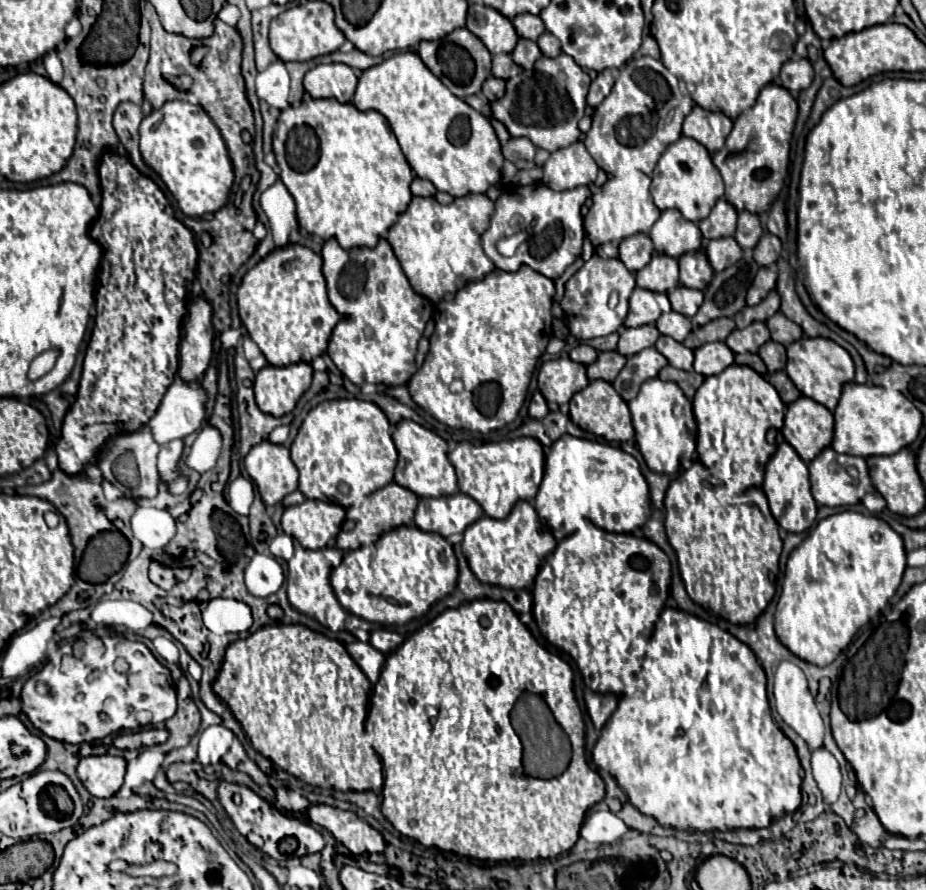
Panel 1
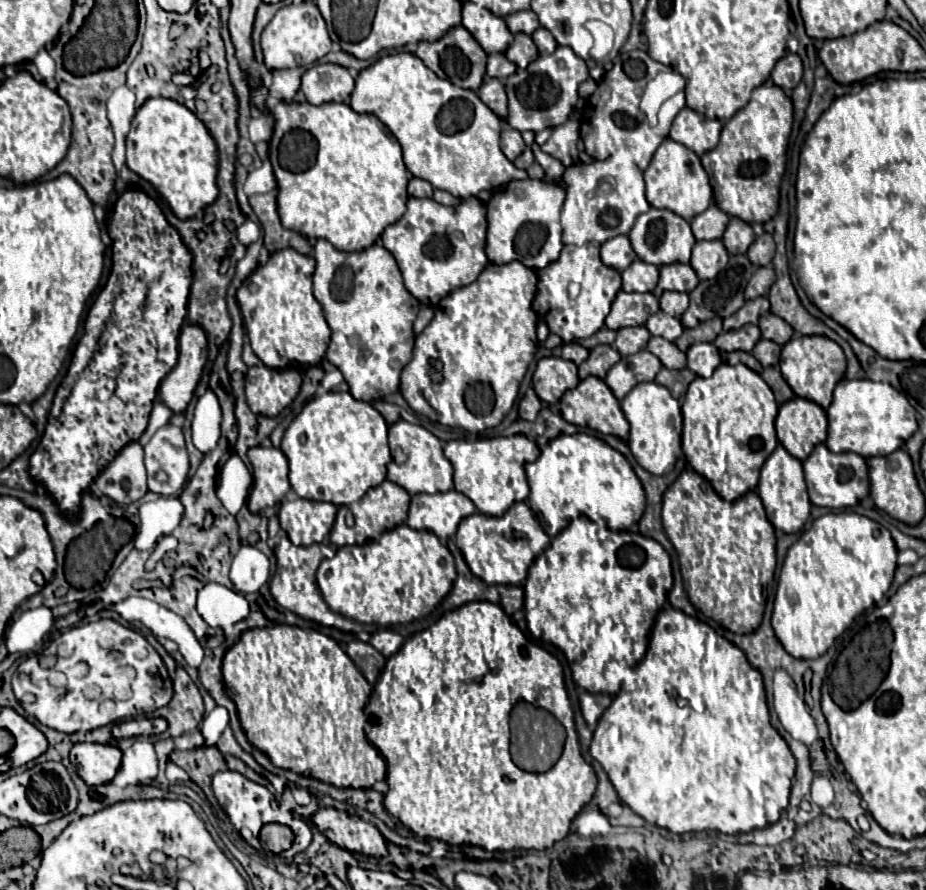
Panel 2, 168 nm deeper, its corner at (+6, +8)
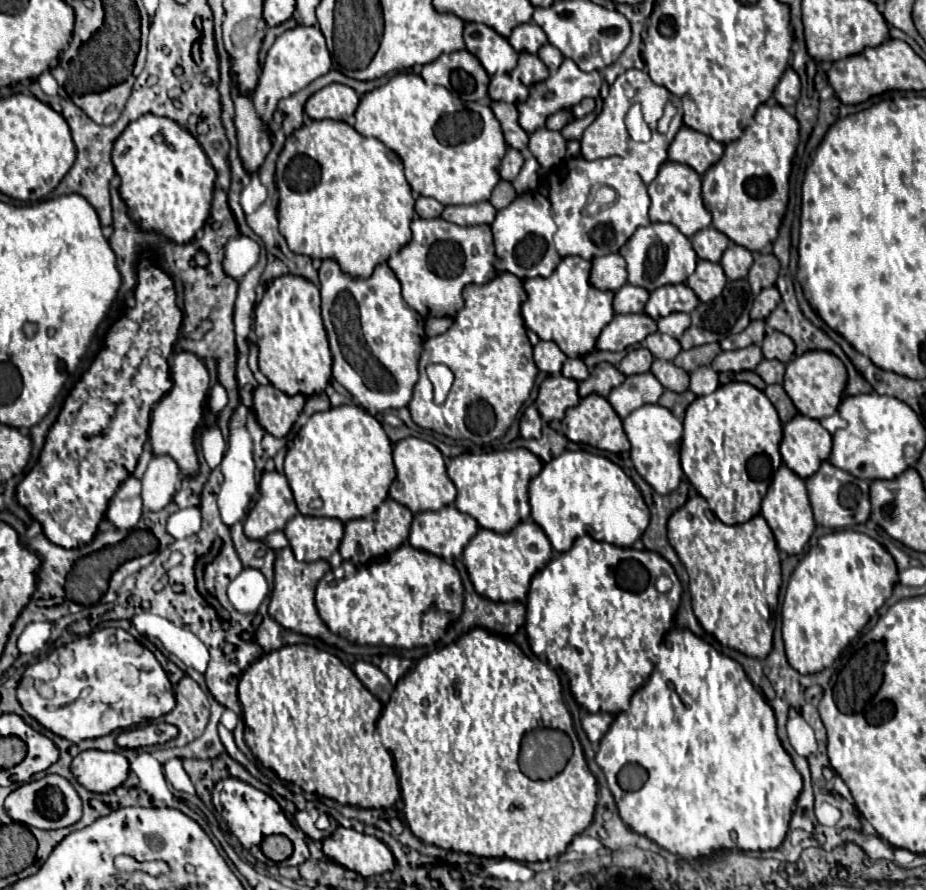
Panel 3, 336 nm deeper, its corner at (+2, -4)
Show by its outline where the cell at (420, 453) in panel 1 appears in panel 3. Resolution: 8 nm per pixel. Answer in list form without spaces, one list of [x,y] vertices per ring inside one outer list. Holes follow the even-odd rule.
[[[403,438],[393,446],[393,460],[397,468],[397,480],[389,488],[389,496],[411,512],[439,510],[455,502],[455,484],[447,476],[443,454],[421,438]]]

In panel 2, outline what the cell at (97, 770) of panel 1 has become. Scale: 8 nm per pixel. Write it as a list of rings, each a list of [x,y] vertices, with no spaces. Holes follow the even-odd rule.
[[[75,744],[69,756],[77,774],[87,786],[99,786],[113,780],[121,766],[121,750],[111,744]]]

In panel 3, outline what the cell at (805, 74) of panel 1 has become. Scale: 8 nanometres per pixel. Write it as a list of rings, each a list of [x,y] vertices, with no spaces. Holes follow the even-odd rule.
[[[787,68],[783,78],[779,80],[779,84],[775,86],[773,96],[775,96],[775,100],[779,104],[783,104],[783,108],[793,108],[797,98],[799,98],[799,94],[801,94],[799,76],[797,76],[797,72],[793,68]]]

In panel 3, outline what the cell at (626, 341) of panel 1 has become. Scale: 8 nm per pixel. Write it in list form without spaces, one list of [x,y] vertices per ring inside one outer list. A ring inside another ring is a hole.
[[[637,348],[637,350],[631,350],[619,364],[619,370],[625,374],[625,376],[631,376],[631,374],[641,374],[641,372],[649,372],[651,368],[651,362],[653,362],[653,354],[647,350],[647,348]]]

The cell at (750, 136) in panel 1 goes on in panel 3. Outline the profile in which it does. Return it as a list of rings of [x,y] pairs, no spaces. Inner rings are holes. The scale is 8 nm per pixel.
[[[761,104],[743,136],[725,144],[723,158],[703,174],[703,200],[713,214],[713,228],[751,252],[777,238],[789,200],[789,174],[797,142],[799,122],[795,116],[781,104]]]

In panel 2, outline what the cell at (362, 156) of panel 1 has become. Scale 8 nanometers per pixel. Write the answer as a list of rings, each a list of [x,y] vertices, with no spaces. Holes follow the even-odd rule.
[[[279,102],[275,108],[275,130],[271,136],[271,164],[277,178],[279,218],[283,228],[305,238],[325,238],[339,252],[359,252],[373,246],[389,224],[395,224],[407,204],[409,174],[395,136],[371,114],[359,114],[349,104],[327,102],[313,106]]]

